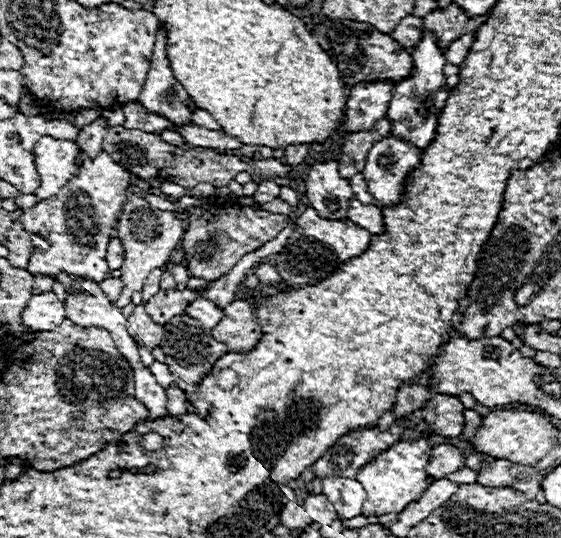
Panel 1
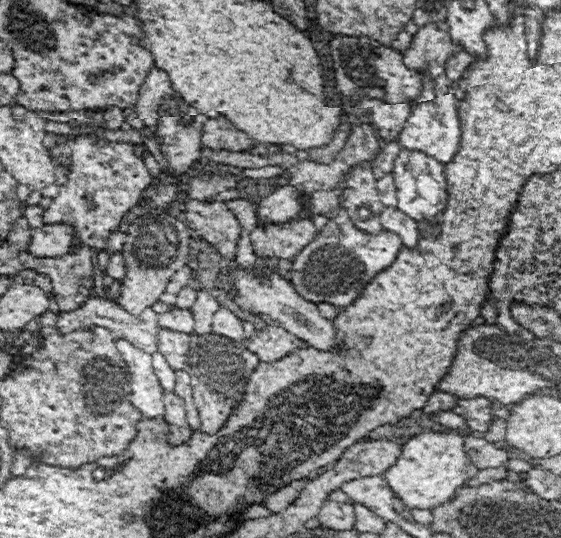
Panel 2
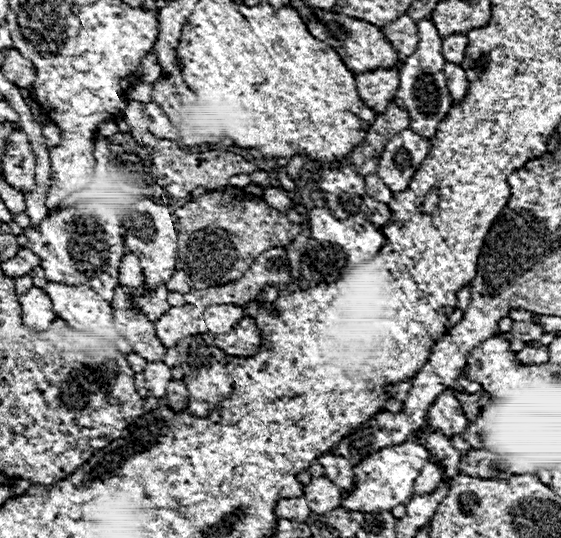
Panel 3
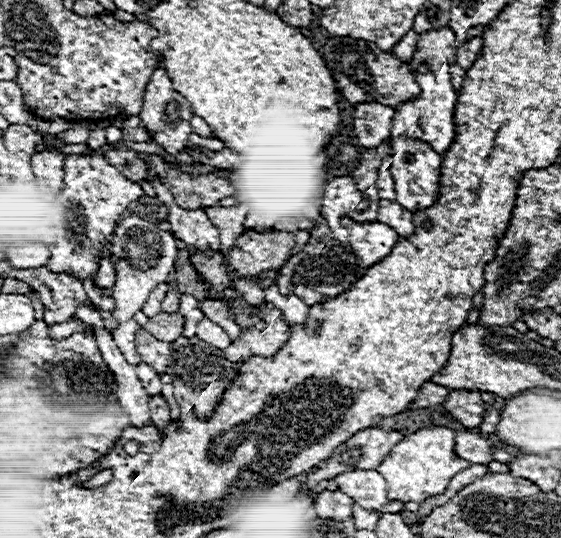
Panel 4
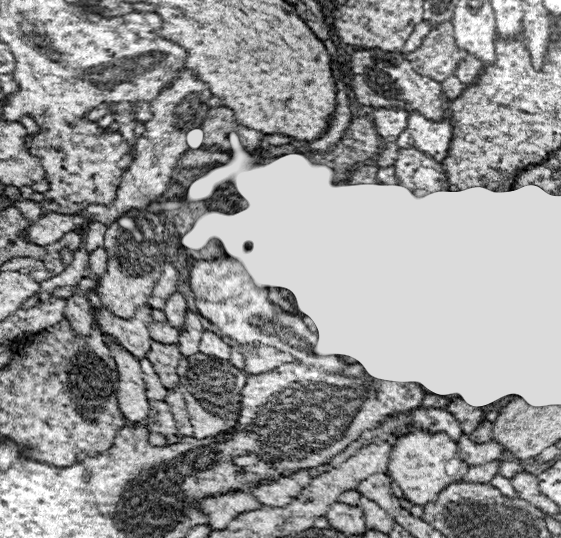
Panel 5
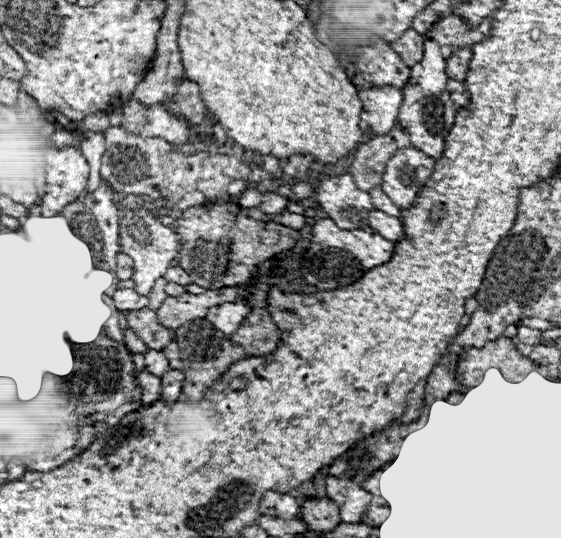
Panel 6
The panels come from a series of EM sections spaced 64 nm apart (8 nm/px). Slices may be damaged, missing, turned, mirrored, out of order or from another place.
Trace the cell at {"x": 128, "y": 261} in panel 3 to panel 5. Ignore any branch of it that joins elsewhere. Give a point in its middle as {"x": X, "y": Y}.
{"x": 97, "y": 263}

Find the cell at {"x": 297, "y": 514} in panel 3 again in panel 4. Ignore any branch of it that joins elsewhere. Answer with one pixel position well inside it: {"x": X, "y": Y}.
{"x": 286, "y": 490}

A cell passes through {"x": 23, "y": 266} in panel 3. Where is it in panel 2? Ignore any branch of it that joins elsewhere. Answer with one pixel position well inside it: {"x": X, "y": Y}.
{"x": 55, "y": 240}

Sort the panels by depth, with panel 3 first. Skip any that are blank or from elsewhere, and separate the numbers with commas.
3, 6, 1, 4, 2, 5

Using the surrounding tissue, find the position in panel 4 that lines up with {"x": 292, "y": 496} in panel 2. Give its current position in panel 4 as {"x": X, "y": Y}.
{"x": 289, "y": 489}

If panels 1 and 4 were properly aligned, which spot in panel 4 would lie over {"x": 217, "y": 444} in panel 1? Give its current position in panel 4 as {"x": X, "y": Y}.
{"x": 208, "y": 429}

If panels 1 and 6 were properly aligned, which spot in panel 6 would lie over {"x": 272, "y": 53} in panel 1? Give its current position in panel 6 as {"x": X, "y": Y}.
{"x": 281, "y": 43}

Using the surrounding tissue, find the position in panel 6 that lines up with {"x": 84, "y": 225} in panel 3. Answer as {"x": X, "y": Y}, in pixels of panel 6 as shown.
{"x": 82, "y": 228}

